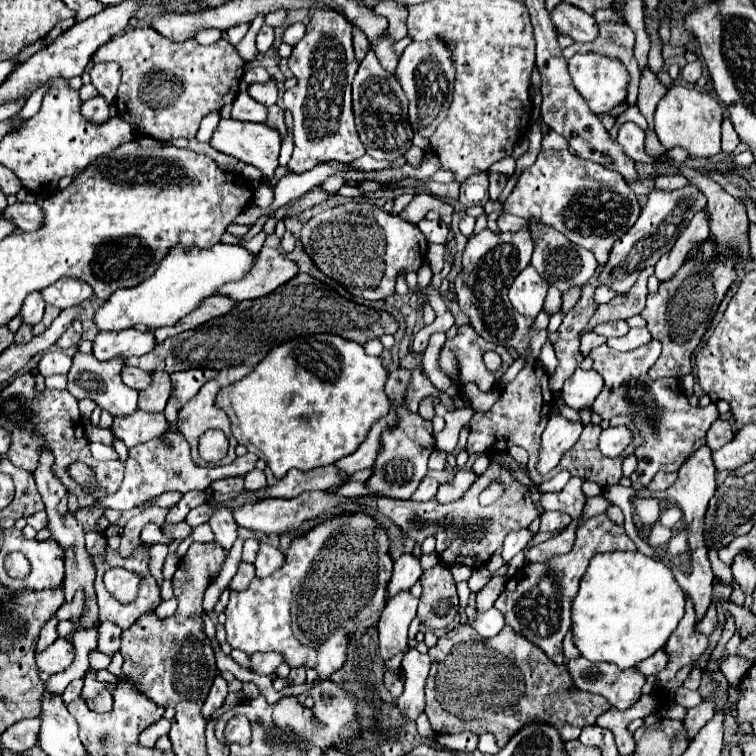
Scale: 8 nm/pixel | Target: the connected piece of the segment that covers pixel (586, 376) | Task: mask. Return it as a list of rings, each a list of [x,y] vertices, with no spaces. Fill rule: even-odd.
[[[576,369],[576,373],[562,387],[562,399],[568,407],[584,411],[592,407],[594,399],[600,395],[602,389],[604,389],[604,379],[596,371]]]

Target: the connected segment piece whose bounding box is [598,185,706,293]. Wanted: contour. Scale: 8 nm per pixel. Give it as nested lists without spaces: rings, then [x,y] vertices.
[[[694,185],[676,189],[676,191],[654,189],[648,195],[648,203],[640,213],[640,219],[628,229],[628,233],[624,233],[614,243],[606,265],[598,273],[600,285],[606,285],[606,287],[614,289],[616,293],[624,293],[624,291],[632,289],[632,285],[638,281],[638,273],[644,267],[656,265],[656,261],[672,249],[672,245],[676,243],[676,237],[680,237],[680,233],[686,229],[688,221],[704,207],[706,207],[706,197]]]

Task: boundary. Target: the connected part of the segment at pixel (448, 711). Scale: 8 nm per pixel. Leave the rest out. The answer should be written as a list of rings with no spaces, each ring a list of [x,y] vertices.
[[[456,625],[438,639],[428,655],[432,659],[432,669],[426,683],[426,715],[436,733],[492,733],[502,749],[510,741],[512,733],[520,729],[520,725],[526,725],[534,719],[548,719],[556,725],[556,729],[560,729],[564,741],[572,741],[578,739],[584,725],[594,725],[596,719],[610,707],[604,697],[574,689],[570,685],[570,673],[564,665],[558,667],[544,655],[540,647],[532,645],[524,637],[516,637],[516,633],[512,633],[508,627],[504,627],[492,639],[484,639],[470,625]]]

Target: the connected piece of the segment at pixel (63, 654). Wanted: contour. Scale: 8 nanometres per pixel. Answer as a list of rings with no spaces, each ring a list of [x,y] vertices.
[[[66,639],[54,641],[46,651],[36,655],[36,665],[42,673],[58,673],[64,671],[74,661],[74,645]]]

